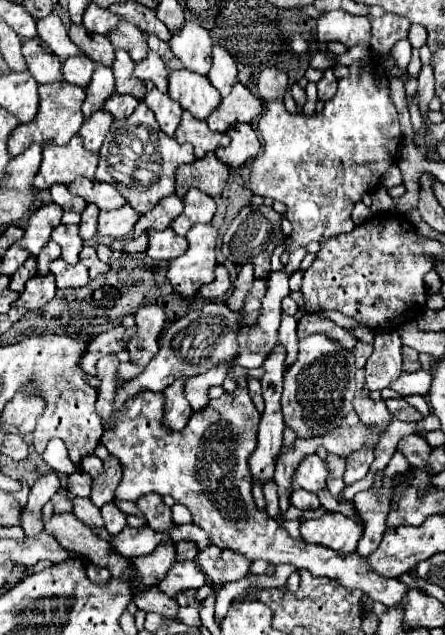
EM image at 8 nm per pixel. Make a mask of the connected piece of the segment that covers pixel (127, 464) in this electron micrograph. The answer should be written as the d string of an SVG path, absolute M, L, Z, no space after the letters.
M245 375L237 381L233 393L223 393L219 399L211 399L207 409L191 415L183 431L163 429L161 393L143 391L131 397L127 405L123 405L123 411L115 413L115 429L105 431L101 437L103 445L119 457L123 465L123 479L115 499L135 501L151 491L171 495L177 503L191 509L193 523L205 529L211 535L211 541L221 549L233 549L249 561L263 559L273 565L291 563L297 569L307 569L315 577L339 579L347 589L361 589L385 607L401 607L405 593L409 591L405 583L399 579L379 579L379 575L363 567L363 557L357 553L345 555L323 545L293 539L275 519L269 519L265 511L255 509L247 457L257 447L261 415L255 411L249 397L247 381L249 377Z

